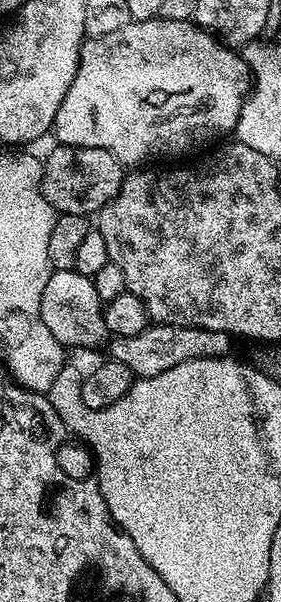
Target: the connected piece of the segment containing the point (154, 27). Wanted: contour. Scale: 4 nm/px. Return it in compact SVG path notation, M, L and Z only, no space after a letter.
M160 16L148 18L142 22L130 20L119 32L111 32L107 36L98 38L86 37L81 44L81 59L75 72L75 80L71 80L71 88L67 88L67 96L63 96L63 104L59 104L59 112L53 121L52 133L57 134L56 141L63 146L86 146L87 148L103 148L121 162L122 167L133 168L138 164L145 164L148 158L156 154L181 154L185 149L193 150L220 134L232 135L237 128L241 105L245 103L245 96L251 86L251 78L240 53L230 48L224 42L213 37L207 30L192 21L171 20Z

